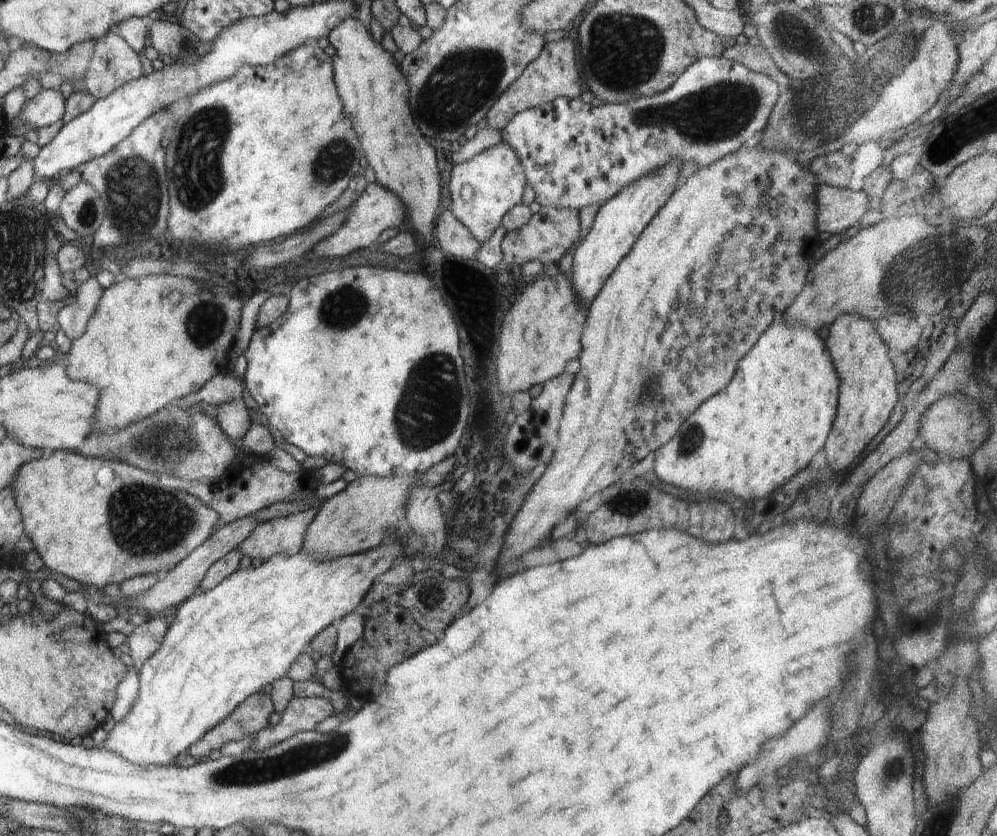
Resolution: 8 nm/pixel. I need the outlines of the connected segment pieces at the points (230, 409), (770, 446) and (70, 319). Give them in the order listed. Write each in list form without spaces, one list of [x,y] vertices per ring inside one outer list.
[[[242,399],[221,404],[215,408],[214,416],[222,430],[235,443],[244,438],[251,425],[251,417]]]
[[[778,316],[776,320],[771,322],[771,325],[758,337],[756,344],[739,360],[737,370],[725,390],[703,402],[680,425],[675,436],[664,446],[655,450],[656,463],[653,472],[662,482],[700,494],[703,498],[708,497],[706,492],[732,492],[738,498],[752,498],[752,496],[762,498],[762,496],[770,494],[774,488],[782,486],[796,472],[806,468],[808,462],[814,458],[814,454],[824,446],[824,442],[828,438],[828,432],[832,428],[832,420],[836,416],[836,406],[838,406],[840,380],[838,380],[838,374],[836,374],[836,368],[832,364],[832,358],[830,358],[830,352],[828,352],[824,340],[816,334],[816,330],[812,330],[808,326],[789,325],[780,318],[782,316]]]
[[[95,276],[77,289],[75,300],[59,312],[59,323],[66,336],[72,341],[82,336],[87,329],[89,318],[95,313],[104,289]]]

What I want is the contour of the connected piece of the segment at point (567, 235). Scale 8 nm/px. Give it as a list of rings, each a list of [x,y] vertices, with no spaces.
[[[541,207],[520,229],[508,231],[501,242],[506,264],[523,265],[528,260],[540,261],[543,265],[558,264],[568,249],[581,238],[579,210],[560,207]]]

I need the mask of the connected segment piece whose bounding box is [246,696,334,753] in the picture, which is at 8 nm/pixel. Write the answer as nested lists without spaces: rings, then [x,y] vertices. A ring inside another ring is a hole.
[[[293,696],[280,722],[259,730],[246,751],[261,753],[296,733],[314,731],[318,722],[332,714],[332,704],[324,698]]]

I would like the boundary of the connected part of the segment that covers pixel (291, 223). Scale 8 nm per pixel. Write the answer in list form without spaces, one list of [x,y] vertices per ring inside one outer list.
[[[314,41],[305,42],[298,49],[286,56],[276,59],[268,66],[243,66],[232,80],[220,81],[216,86],[199,90],[190,97],[188,109],[176,122],[176,128],[172,132],[170,146],[166,150],[166,178],[168,178],[168,192],[170,192],[170,216],[168,216],[167,228],[170,228],[175,244],[183,242],[194,244],[223,244],[230,247],[228,254],[234,255],[236,250],[254,244],[270,244],[293,235],[298,231],[309,228],[310,224],[318,220],[328,205],[331,205],[347,189],[350,176],[356,176],[360,168],[362,148],[360,142],[352,130],[350,118],[342,110],[342,100],[336,94],[334,84],[333,58],[326,55],[323,49]]]

